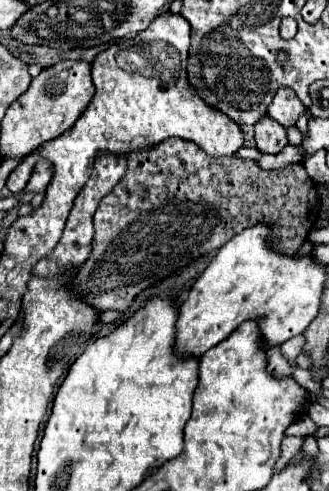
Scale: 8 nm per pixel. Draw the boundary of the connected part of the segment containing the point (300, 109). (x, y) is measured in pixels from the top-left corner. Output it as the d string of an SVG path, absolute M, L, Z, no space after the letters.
M279 88L279 92L275 92L273 102L269 106L269 116L275 118L285 128L293 126L303 112L305 112L305 106L295 96L295 92L291 92L291 88Z

